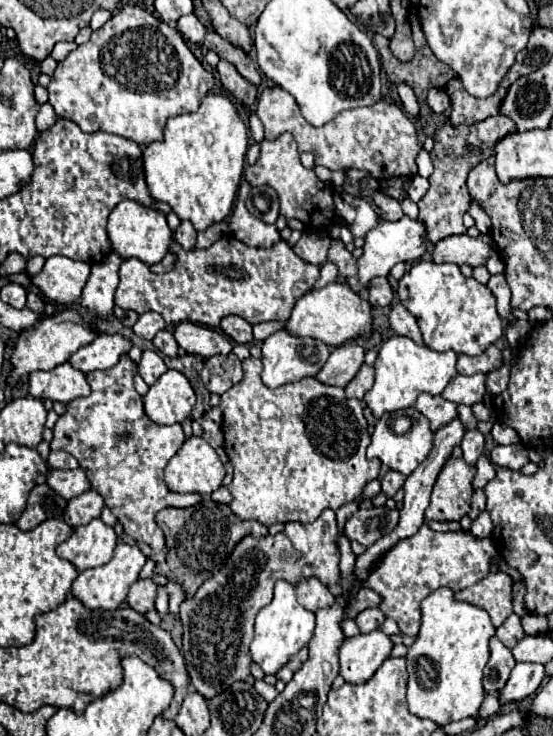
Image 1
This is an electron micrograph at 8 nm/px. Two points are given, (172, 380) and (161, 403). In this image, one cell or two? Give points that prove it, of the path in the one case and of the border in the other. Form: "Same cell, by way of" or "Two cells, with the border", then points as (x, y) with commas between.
Same cell, by way of (166, 393)

